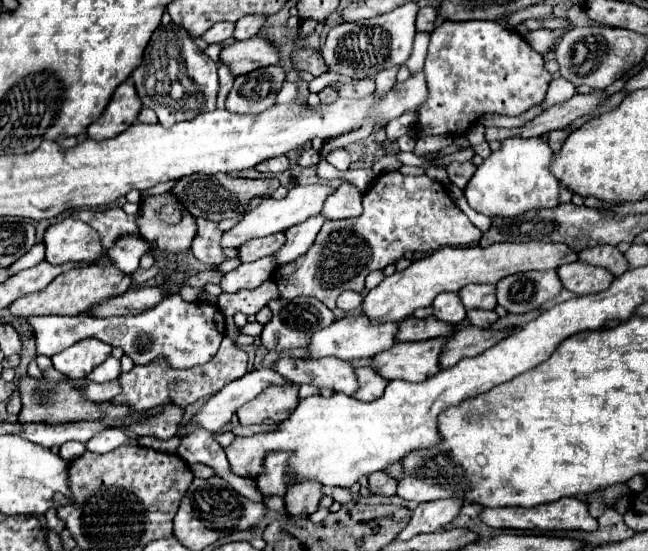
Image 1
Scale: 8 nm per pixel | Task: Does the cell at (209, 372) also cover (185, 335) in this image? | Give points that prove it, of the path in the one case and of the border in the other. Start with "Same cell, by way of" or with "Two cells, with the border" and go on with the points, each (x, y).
Two cells, with the border (140, 365), (156, 362), (159, 358), (168, 367), (173, 367), (174, 369), (189, 369), (196, 365), (203, 365), (216, 356), (221, 342), (226, 335)

